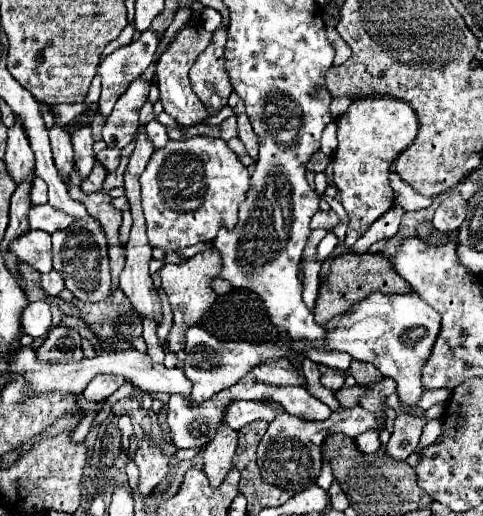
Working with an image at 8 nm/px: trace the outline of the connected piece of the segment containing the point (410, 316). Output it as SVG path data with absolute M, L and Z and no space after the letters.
M371 293L367 299L355 303L333 329L327 331L325 351L345 351L357 361L375 363L385 377L397 383L401 403L415 407L423 393L419 369L427 361L431 347L439 335L441 315L427 305L417 293L381 295Z

